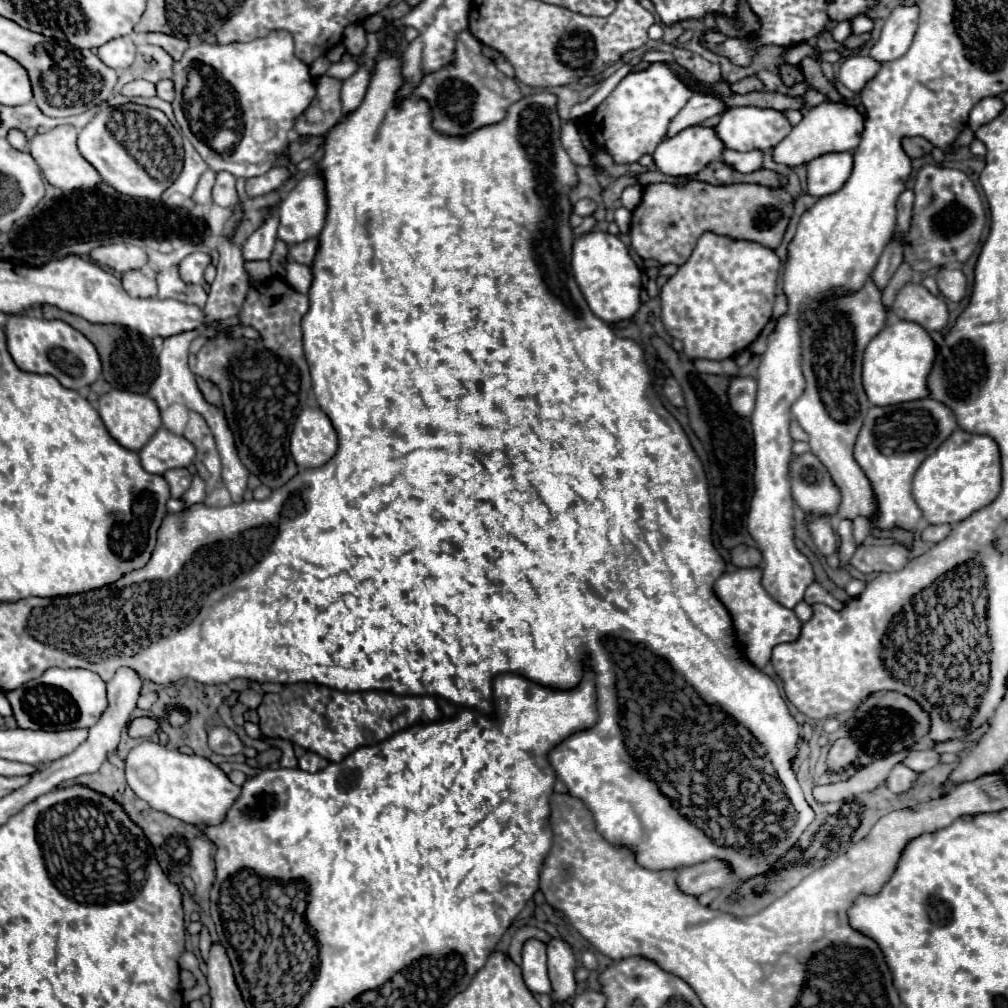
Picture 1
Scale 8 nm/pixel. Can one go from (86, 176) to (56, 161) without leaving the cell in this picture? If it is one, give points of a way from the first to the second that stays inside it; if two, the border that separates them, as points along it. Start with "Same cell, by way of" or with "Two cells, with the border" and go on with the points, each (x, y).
Same cell, by way of (71, 167)

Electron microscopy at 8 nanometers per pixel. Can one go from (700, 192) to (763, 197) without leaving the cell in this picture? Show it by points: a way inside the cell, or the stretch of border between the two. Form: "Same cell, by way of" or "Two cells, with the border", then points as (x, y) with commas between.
Same cell, by way of (714, 197)

